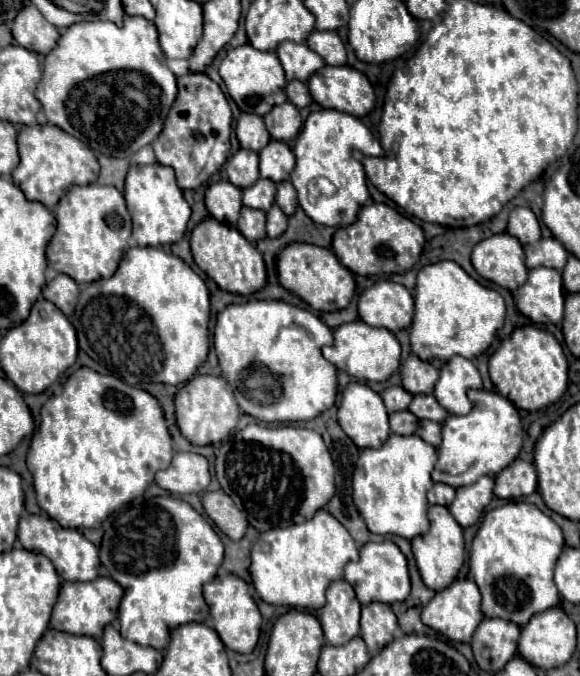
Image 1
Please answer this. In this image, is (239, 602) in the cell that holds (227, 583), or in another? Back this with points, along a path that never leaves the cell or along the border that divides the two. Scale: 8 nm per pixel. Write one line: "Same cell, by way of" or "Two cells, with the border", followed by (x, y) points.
Same cell, by way of (240, 584)

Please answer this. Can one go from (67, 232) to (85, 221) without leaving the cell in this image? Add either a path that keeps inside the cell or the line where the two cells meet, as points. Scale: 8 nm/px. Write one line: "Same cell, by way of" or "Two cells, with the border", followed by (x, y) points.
Same cell, by way of (77, 231)

